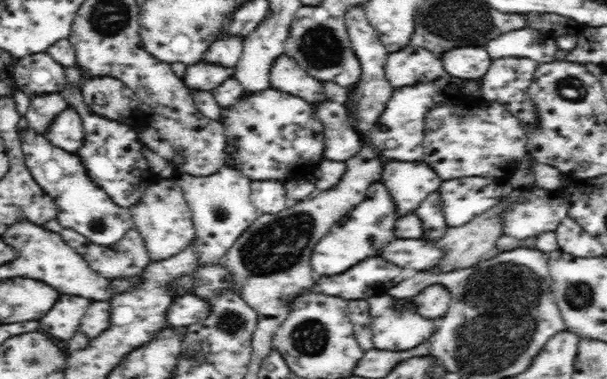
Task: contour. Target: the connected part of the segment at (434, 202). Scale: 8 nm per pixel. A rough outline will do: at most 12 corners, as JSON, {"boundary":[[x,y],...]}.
{"boundary":[[438,192],[426,196],[415,213],[422,239],[436,241],[449,226]]}

